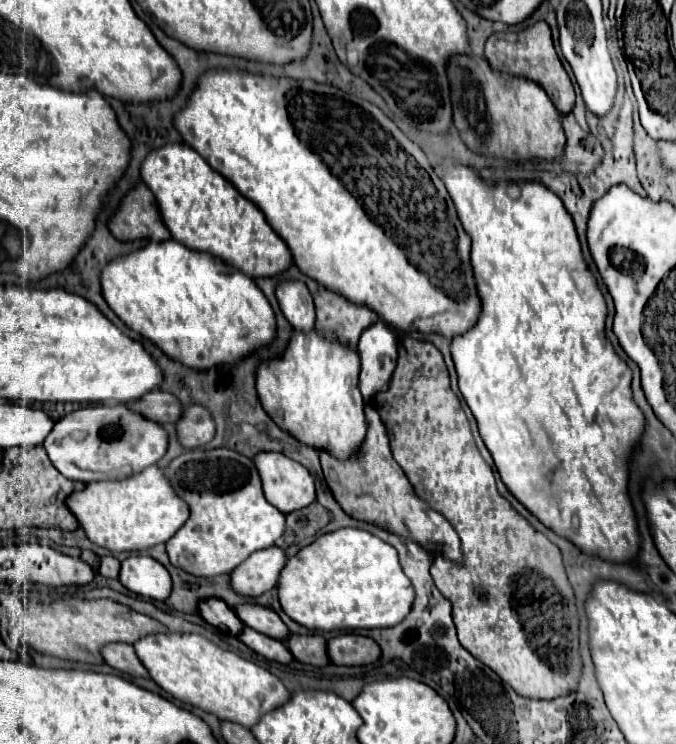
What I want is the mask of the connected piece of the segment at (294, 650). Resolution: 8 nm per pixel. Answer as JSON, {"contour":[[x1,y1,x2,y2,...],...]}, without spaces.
{"contour":[[315,634,315,636,289,636,287,646,289,646,291,654,303,664,311,664,311,666,331,664,329,654,327,654,327,640,319,634]]}

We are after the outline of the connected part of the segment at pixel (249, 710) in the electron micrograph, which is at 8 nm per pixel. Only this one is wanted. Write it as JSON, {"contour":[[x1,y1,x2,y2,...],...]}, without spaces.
{"contour":[[153,634,137,640,135,652,151,678,175,700,215,714,219,720,237,722,251,728,265,712,281,708,291,692,283,682,265,668,237,656,235,652,215,646,199,634]]}

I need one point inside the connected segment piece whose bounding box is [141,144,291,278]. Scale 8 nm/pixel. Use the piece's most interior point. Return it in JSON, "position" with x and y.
{"position":[202,209]}

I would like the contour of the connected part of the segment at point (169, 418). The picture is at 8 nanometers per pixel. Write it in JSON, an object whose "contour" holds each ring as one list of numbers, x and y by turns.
{"contour":[[149,392,149,396,141,396,141,400,129,402,129,408,137,408,141,416,149,416,153,422,177,422,181,416,181,402,169,392]]}

